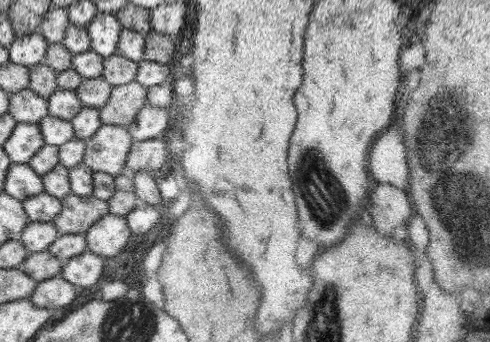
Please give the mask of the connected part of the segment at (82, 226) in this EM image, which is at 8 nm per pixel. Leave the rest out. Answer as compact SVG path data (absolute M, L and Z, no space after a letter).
M75 194L60 199L61 213L54 218L52 224L57 227L57 233L85 234L99 218L109 213L108 202L88 195L81 197Z

